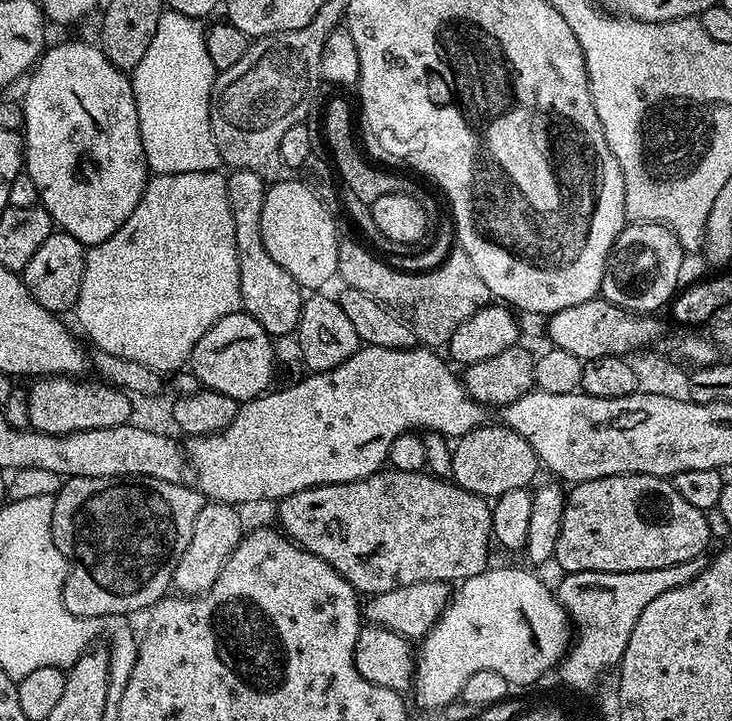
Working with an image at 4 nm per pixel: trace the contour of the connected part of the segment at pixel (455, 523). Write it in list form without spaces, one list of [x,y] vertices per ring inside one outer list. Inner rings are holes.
[[[381,470],[372,476],[367,476],[354,482],[323,484],[317,488],[298,490],[294,494],[287,496],[285,500],[279,501],[278,508],[280,508],[279,531],[283,532],[288,539],[293,540],[297,548],[304,548],[310,554],[314,554],[318,558],[322,558],[330,566],[334,566],[334,570],[338,570],[338,574],[342,574],[342,578],[346,578],[346,582],[350,582],[350,586],[354,586],[357,593],[360,594],[389,592],[395,588],[410,586],[414,582],[426,582],[427,580],[459,582],[484,571],[490,564],[490,560],[488,560],[488,547],[493,547],[494,544],[492,538],[491,503],[485,497],[474,494],[470,490],[462,490],[455,482],[439,479],[427,471],[397,472],[395,470]]]

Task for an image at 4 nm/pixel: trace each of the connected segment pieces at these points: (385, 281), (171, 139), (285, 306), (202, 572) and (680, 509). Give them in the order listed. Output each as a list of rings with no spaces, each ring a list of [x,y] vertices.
[[[341,239],[336,267],[336,276],[341,280],[339,283],[346,288],[362,290],[362,294],[370,294],[370,298],[379,304],[391,308],[411,326],[417,341],[433,350],[447,345],[454,330],[458,330],[462,322],[470,319],[479,308],[485,308],[493,299],[486,282],[478,278],[478,270],[474,270],[470,258],[458,246],[453,247],[439,267],[426,272],[400,272],[384,258],[376,264],[380,256],[368,248],[360,252],[363,246],[359,239]]]
[[[164,10],[146,54],[130,72],[142,150],[153,173],[214,172],[221,167],[210,130],[210,98],[218,73],[206,51],[205,31],[197,17]]]
[[[241,168],[229,171],[228,201],[230,214],[234,214],[234,238],[238,250],[238,278],[240,279],[240,302],[243,311],[252,316],[269,336],[291,337],[300,321],[300,311],[305,297],[300,285],[266,254],[266,246],[262,246],[262,202],[266,191],[265,177]]]
[[[205,502],[202,510],[198,510],[198,519],[194,521],[194,534],[190,538],[190,546],[186,546],[186,554],[178,562],[172,575],[172,588],[186,596],[199,596],[201,592],[210,590],[232,551],[240,545],[246,535],[246,527],[231,504]]]
[[[627,472],[625,476],[587,480],[571,490],[564,501],[562,534],[558,534],[554,557],[555,563],[560,563],[561,573],[662,570],[662,566],[678,566],[678,562],[701,555],[712,540],[707,515],[698,510],[698,506],[690,506],[690,502],[674,490],[671,479]]]

